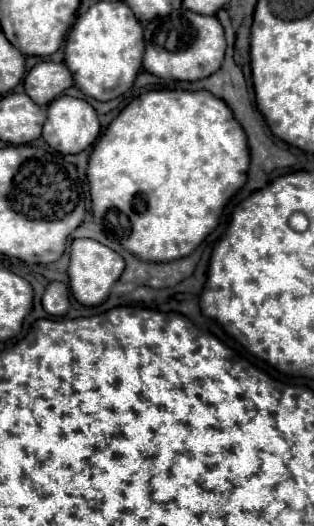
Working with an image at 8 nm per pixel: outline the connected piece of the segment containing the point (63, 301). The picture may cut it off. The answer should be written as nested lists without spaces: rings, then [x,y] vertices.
[[[61,281],[49,283],[43,295],[43,309],[53,317],[65,317],[69,309],[69,289]]]

